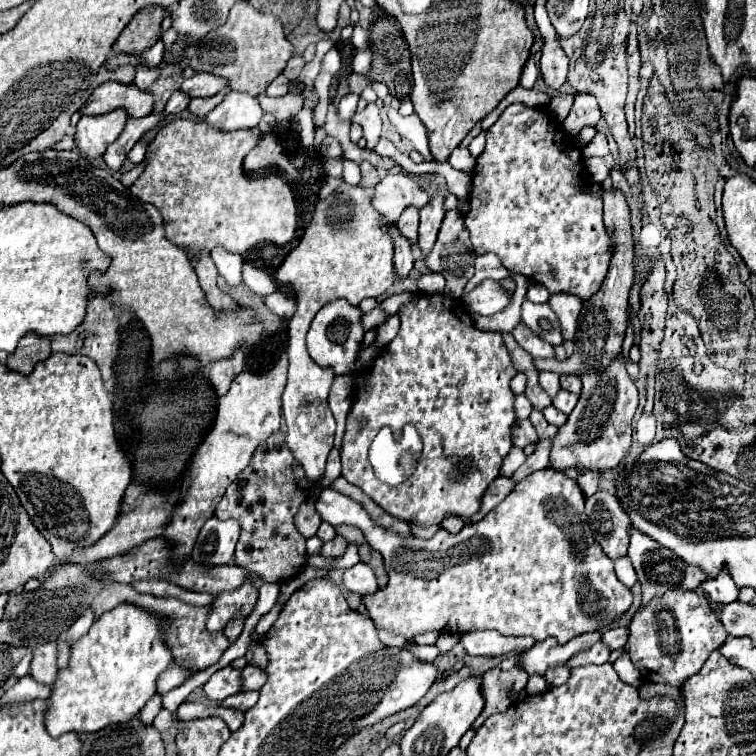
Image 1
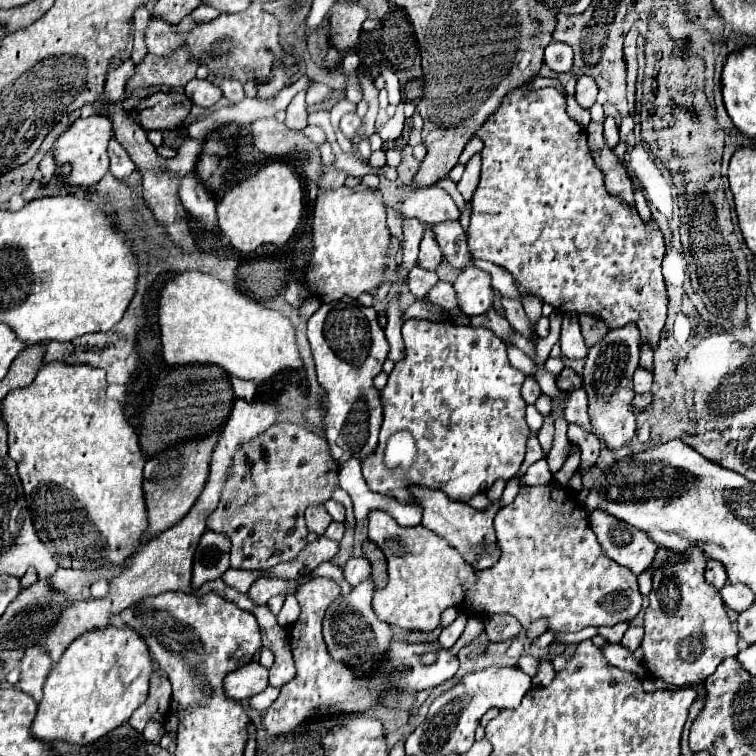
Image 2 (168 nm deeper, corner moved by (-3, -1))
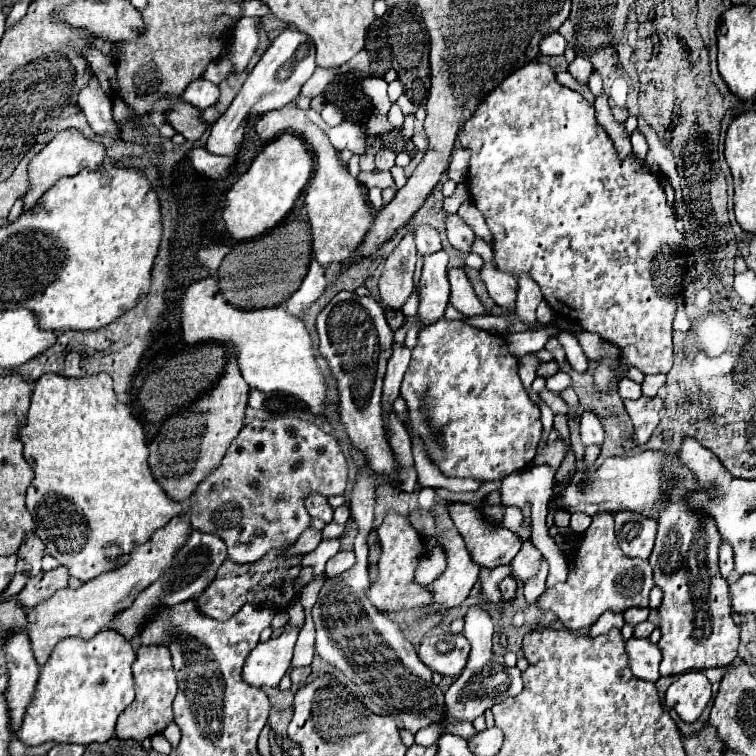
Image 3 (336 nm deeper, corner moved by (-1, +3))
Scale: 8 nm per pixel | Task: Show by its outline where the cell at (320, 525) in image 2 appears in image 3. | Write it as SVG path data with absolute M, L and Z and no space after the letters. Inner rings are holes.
M314 494L314 496L308 496L306 498L306 510L312 518L322 518L324 522L330 522L332 520L332 508L328 504L328 500L322 496L322 494Z

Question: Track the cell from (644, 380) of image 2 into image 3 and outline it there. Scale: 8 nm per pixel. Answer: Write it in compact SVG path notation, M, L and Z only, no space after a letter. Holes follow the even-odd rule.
M622 378L618 382L618 394L622 400L636 400L642 396L642 390L640 390L640 384L634 382L634 380L628 380L628 378Z

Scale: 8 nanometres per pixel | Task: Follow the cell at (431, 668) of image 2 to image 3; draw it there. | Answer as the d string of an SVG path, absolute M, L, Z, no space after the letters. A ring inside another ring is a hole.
M452 632L424 638L418 650L418 656L422 658L422 662L432 672L440 672L442 676L462 674L468 662L468 654L470 654L470 642L466 640L466 636L452 634Z

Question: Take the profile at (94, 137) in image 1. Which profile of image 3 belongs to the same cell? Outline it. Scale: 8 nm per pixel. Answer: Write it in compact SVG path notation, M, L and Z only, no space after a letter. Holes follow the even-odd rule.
M62 130L54 136L54 140L50 140L28 164L28 192L24 194L24 210L32 210L40 204L44 192L48 192L56 180L64 178L64 176L76 176L78 172L82 172L84 168L90 170L98 170L98 166L104 162L104 148L82 136L78 130Z

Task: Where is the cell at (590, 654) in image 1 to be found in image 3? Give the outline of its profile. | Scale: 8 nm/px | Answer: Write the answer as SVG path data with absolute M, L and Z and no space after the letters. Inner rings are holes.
M630 638L626 642L626 652L630 654L630 668L636 678L648 682L656 682L660 678L662 652L658 644L652 644L648 638Z

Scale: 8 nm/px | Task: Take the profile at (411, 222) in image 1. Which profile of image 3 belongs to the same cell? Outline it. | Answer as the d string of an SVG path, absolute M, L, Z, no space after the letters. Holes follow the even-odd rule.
M408 232L394 252L386 258L384 270L378 278L378 292L386 310L402 310L414 292L414 264L418 252L414 246L414 232Z

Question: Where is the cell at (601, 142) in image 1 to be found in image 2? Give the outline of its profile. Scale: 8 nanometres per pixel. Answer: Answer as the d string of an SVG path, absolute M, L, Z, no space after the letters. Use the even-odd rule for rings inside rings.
M614 118L604 120L604 142L608 148L614 148L618 144L618 128L616 128Z

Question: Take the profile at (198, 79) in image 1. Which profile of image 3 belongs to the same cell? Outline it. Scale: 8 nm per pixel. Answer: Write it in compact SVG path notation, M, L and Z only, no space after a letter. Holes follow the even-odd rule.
M202 78L190 82L186 92L182 94L182 100L186 100L188 104L192 104L200 110L214 106L218 102L218 98L220 98L220 88L208 80L202 80Z

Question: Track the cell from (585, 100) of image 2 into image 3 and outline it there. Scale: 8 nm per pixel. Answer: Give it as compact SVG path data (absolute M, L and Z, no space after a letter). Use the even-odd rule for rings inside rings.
M576 56L574 62L570 62L570 66L568 66L568 72L570 72L576 80L580 80L580 82L584 82L584 84L588 84L588 78L590 78L592 70L594 70L594 68L592 68L590 60L588 60L588 58L582 58L582 56Z

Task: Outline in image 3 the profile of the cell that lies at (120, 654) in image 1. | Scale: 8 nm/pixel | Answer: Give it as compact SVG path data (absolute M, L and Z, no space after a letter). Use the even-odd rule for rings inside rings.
M102 630L90 640L64 638L40 670L36 692L26 708L18 740L26 746L44 742L102 744L114 736L118 714L134 700L132 662L136 650L114 630Z

